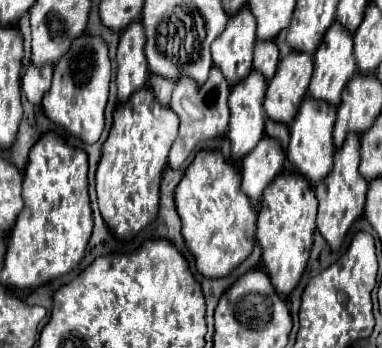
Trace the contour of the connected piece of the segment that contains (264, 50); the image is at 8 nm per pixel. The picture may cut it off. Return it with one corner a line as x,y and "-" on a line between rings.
258,41
254,45
254,69
260,71
268,81
274,77
278,67
278,47
274,41

